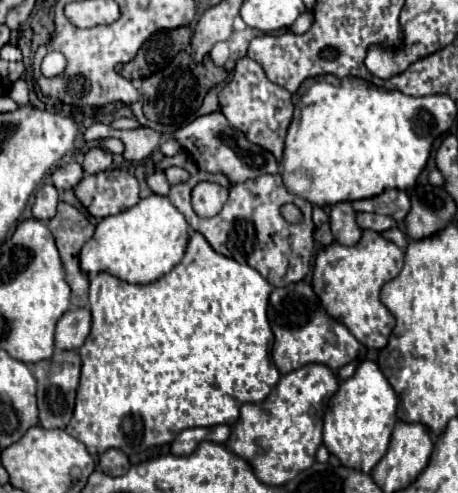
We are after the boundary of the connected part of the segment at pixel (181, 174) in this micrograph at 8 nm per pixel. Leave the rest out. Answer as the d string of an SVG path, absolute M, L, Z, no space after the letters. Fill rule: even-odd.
M168 167L168 169L166 169L166 177L168 177L170 185L178 185L178 183L188 181L190 173L188 173L186 169L182 169L182 167Z

